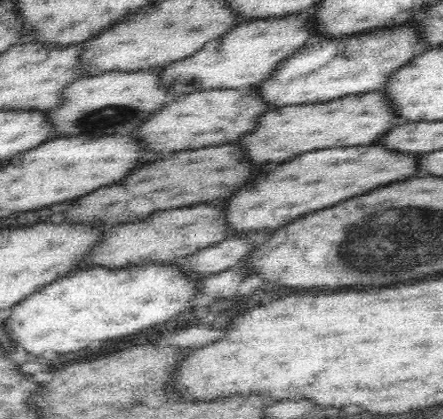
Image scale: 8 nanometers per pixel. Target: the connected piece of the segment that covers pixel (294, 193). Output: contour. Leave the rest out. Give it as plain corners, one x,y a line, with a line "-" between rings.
374,143
368,144
368,147
356,145
350,149
320,149
304,153
280,165
276,171
260,175
252,187
230,197
224,218
230,224
233,237
248,237
250,242
258,243
261,234
266,235
268,231
282,228
310,213
366,195
378,187
421,176
418,165
422,155
398,152

